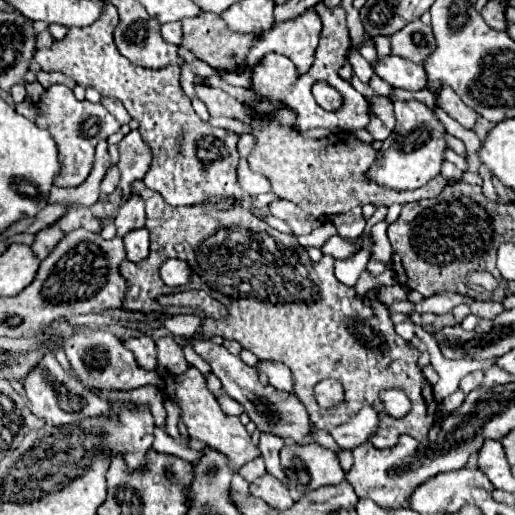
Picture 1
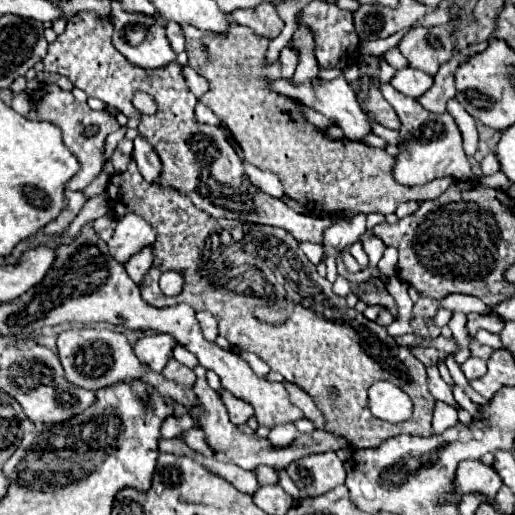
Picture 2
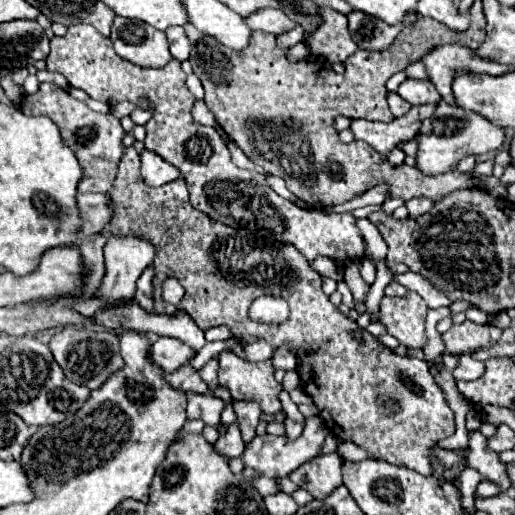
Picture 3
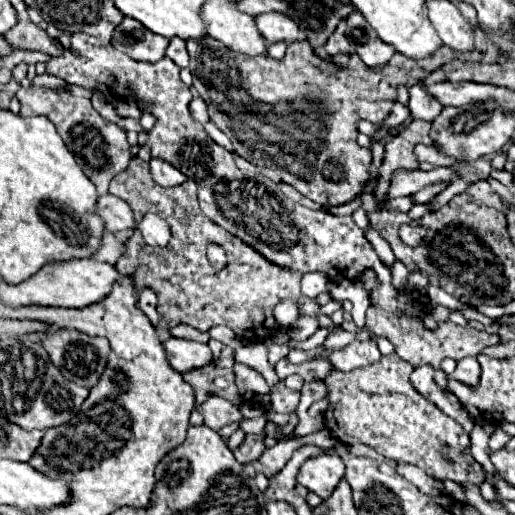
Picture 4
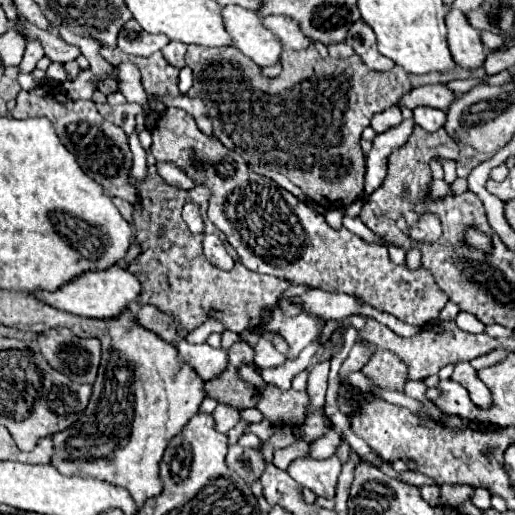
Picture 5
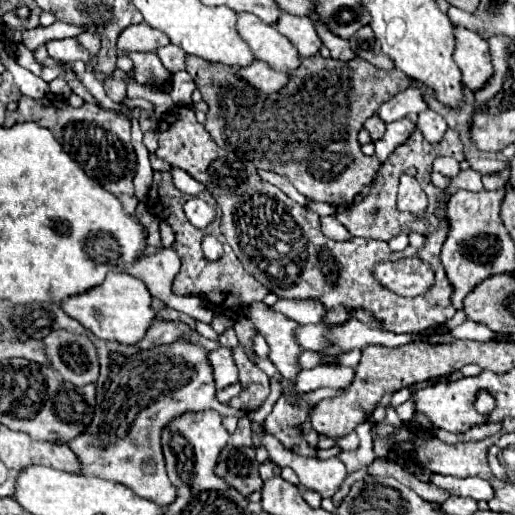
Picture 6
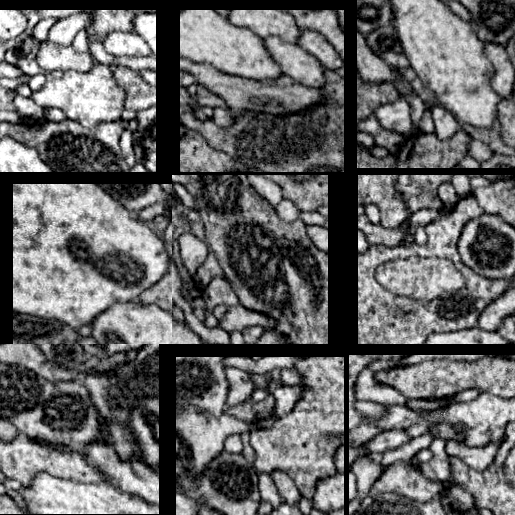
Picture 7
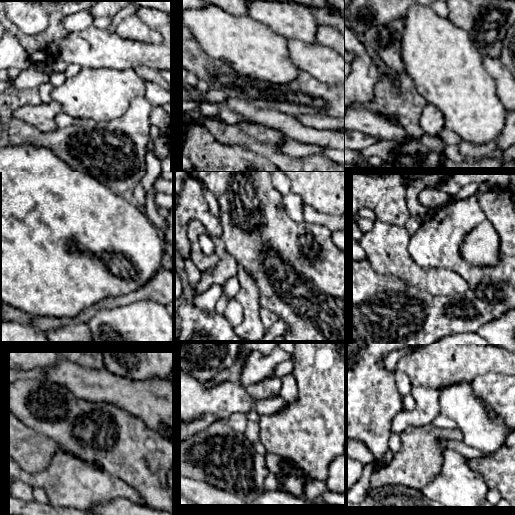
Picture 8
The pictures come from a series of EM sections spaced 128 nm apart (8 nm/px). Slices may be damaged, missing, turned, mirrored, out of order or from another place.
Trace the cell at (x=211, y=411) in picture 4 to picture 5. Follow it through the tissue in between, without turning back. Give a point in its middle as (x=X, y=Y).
(x=226, y=418)

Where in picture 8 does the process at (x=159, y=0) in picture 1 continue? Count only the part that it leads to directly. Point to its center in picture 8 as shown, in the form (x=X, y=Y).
(x=324, y=64)

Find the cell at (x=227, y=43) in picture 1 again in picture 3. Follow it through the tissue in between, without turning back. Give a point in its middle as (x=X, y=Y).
(x=282, y=114)

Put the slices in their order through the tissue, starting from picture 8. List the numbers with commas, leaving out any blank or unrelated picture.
8, 7, 6, 5, 4, 3, 2, 1

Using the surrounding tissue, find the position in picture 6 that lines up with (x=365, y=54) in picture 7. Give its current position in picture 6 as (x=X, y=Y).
(x=352, y=58)

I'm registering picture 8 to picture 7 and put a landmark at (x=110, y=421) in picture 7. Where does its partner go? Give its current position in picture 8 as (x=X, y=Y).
(x=133, y=431)

